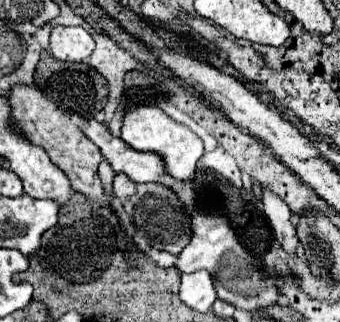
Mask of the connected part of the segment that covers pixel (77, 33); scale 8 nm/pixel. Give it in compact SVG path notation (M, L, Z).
M52 27L50 51L60 61L84 61L94 51L94 39L84 27Z

